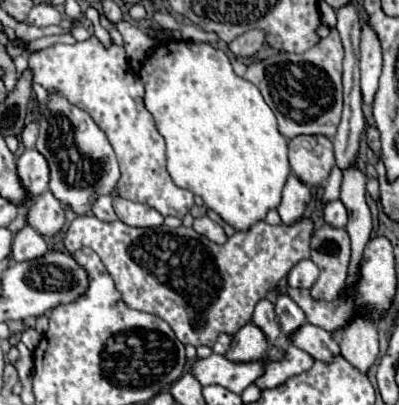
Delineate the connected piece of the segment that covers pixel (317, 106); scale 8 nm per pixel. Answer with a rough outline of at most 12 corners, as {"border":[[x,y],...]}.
{"border":[[336,28],[304,54],[248,64],[286,138],[332,138],[342,114]]}

